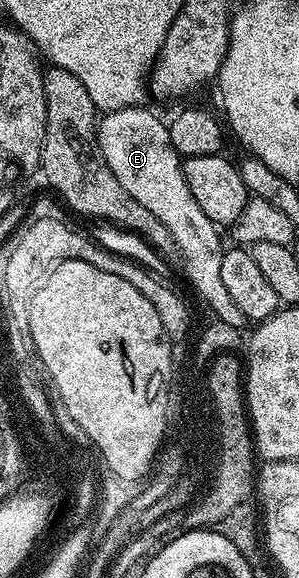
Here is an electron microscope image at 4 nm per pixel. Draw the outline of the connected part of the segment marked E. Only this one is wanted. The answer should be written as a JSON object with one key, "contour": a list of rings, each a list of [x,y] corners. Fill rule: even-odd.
{"contour":[[[130,105],[126,109],[115,109],[101,114],[96,125],[98,149],[102,158],[108,163],[112,175],[120,179],[124,191],[140,203],[140,207],[152,211],[164,227],[168,227],[168,235],[178,248],[177,256],[186,264],[186,277],[190,285],[210,304],[210,309],[217,320],[241,330],[247,324],[244,311],[232,303],[231,296],[224,288],[220,276],[220,263],[224,252],[219,226],[214,224],[204,211],[200,211],[196,199],[192,199],[192,191],[188,191],[188,183],[182,170],[183,158],[172,147],[170,126],[161,121],[146,107]]]}

